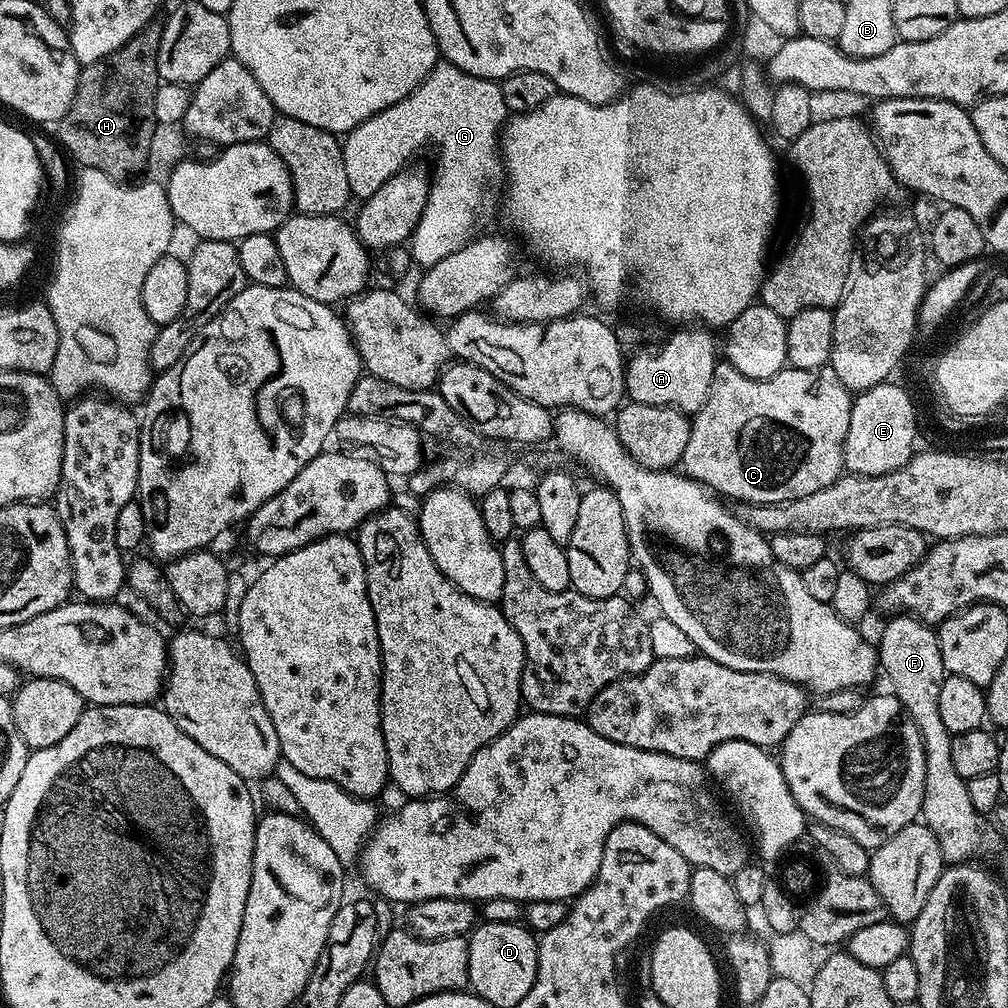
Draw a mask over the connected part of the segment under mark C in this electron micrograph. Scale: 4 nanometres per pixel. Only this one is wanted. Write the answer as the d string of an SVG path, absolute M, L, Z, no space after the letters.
M727 362L717 363L712 375L710 394L700 411L691 417L690 442L686 442L686 450L682 461L683 475L699 481L705 488L719 494L721 497L729 496L730 499L740 500L739 502L744 504L777 504L794 498L802 498L806 494L814 494L840 479L845 471L844 443L846 442L846 430L850 426L850 410L852 409L853 399L853 393L849 392L846 386L842 386L838 374L834 374L831 366L815 368L814 370L802 370L801 368L785 366L778 374L774 374L774 378L755 380L754 378L746 378L746 374L742 374L732 364Z

